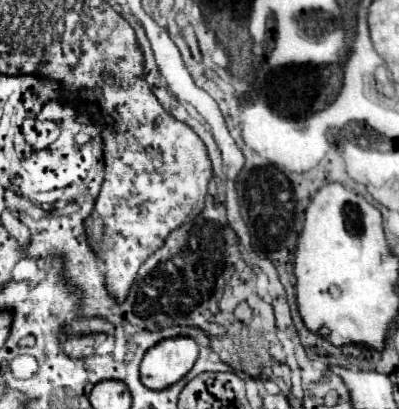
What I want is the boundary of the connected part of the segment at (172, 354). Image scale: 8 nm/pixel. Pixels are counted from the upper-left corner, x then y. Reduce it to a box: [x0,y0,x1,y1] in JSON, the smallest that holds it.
[140,335,198,389]

